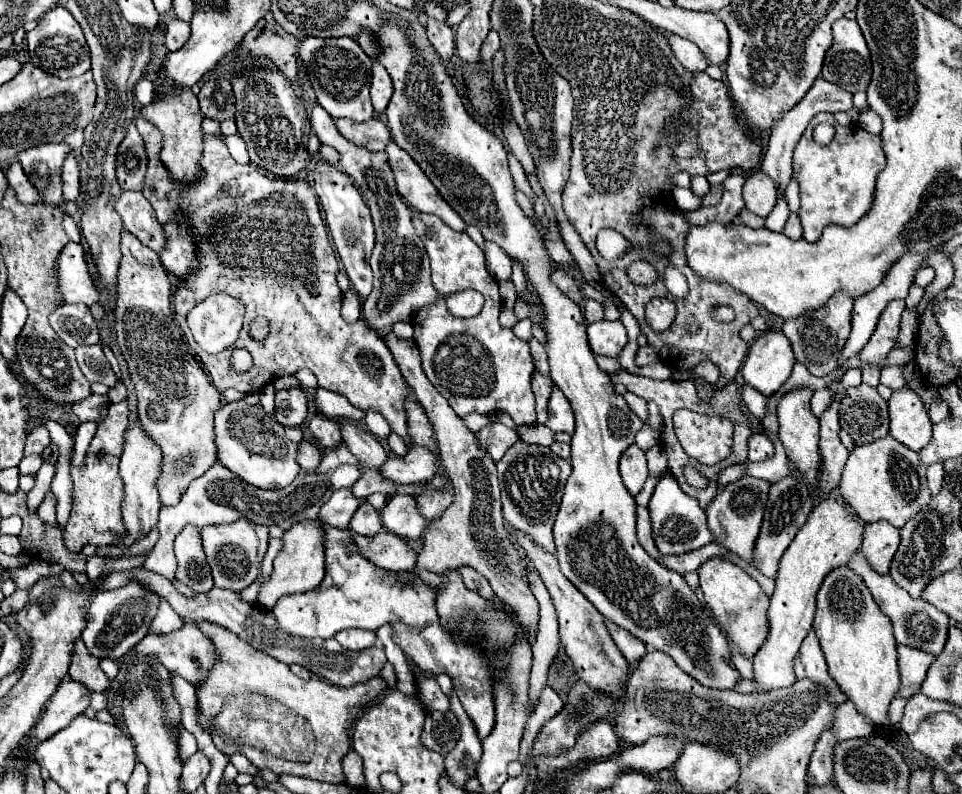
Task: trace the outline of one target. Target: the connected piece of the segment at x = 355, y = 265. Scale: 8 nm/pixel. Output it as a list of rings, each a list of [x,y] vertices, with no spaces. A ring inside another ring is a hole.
[[[317,160],[317,166],[313,168],[313,188],[315,194],[323,206],[325,220],[333,238],[333,244],[341,256],[344,270],[355,288],[355,292],[361,298],[367,298],[371,292],[371,268],[369,268],[369,256],[375,246],[375,229],[369,206],[365,204],[363,196],[353,184],[353,178],[347,176],[345,172],[337,170],[329,162]]]

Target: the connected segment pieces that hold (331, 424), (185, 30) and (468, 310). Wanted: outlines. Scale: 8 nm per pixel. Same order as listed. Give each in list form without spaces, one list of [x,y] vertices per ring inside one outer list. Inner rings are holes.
[[[315,414],[309,420],[309,430],[313,432],[313,436],[317,438],[317,442],[323,450],[341,444],[341,430],[339,430],[337,418],[327,418],[323,414]]]
[[[173,18],[169,24],[167,24],[167,30],[165,30],[165,46],[169,52],[175,52],[179,50],[191,36],[191,28],[189,24]]]
[[[463,290],[445,299],[449,312],[453,312],[453,316],[459,316],[459,318],[477,316],[483,308],[483,296],[477,294],[475,290]]]

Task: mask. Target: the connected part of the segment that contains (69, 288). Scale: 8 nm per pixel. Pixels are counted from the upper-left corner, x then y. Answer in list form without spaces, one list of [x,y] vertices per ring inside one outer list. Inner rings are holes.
[[[69,242],[63,248],[63,252],[59,256],[57,272],[59,272],[57,278],[59,278],[61,294],[69,304],[81,302],[81,304],[93,306],[99,302],[99,292],[89,274],[85,250],[81,244]]]

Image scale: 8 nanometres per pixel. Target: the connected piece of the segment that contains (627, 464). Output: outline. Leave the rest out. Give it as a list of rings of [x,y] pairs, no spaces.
[[[631,444],[621,454],[619,472],[621,472],[623,484],[627,486],[627,490],[631,492],[631,496],[637,496],[639,490],[643,488],[645,480],[647,480],[647,460],[645,460],[645,452],[637,444]]]

